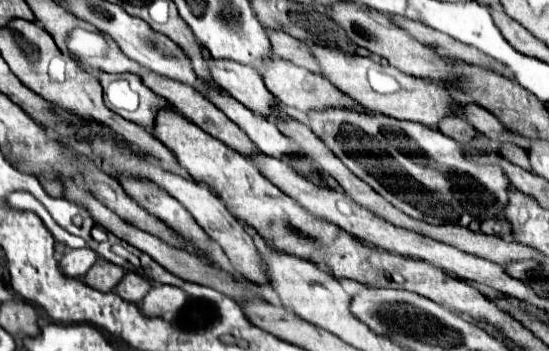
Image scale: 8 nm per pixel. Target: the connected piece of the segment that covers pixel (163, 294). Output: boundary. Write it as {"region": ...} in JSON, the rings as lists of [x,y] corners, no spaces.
{"region":[[[155,283],[153,289],[145,295],[141,301],[143,313],[145,315],[159,315],[163,317],[165,313],[175,313],[179,311],[187,301],[187,293],[175,285],[161,285]]]}

